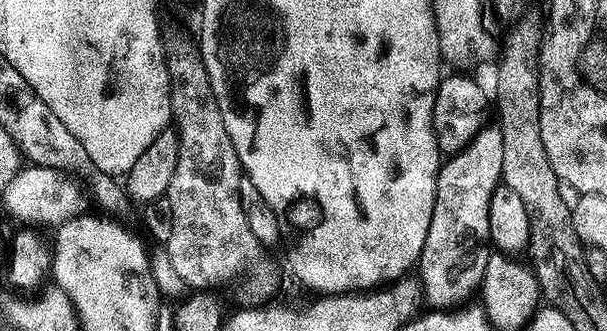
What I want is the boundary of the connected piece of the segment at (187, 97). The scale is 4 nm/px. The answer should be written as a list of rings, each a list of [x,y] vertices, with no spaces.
[[[174,30],[171,34],[167,33],[164,38],[164,49],[166,51],[166,67],[168,68],[168,76],[170,77],[170,117],[172,119],[173,129],[178,132],[178,159],[176,160],[176,172],[172,172],[172,184],[168,184],[165,198],[168,204],[172,204],[172,240],[168,240],[164,244],[164,252],[170,258],[170,263],[176,272],[180,272],[182,281],[190,288],[214,288],[210,286],[226,286],[233,278],[241,276],[245,270],[250,270],[250,275],[246,278],[246,290],[250,293],[250,302],[254,304],[261,303],[274,290],[274,274],[266,266],[254,266],[261,260],[264,254],[264,247],[256,240],[256,236],[252,236],[252,228],[248,228],[248,216],[244,216],[244,208],[240,200],[240,180],[243,178],[242,165],[236,156],[236,148],[232,144],[232,140],[228,136],[228,128],[224,128],[224,116],[220,116],[220,104],[216,100],[216,96],[212,92],[212,84],[208,76],[208,68],[204,68],[204,60],[202,59],[202,47],[197,41],[194,42],[182,30]]]

